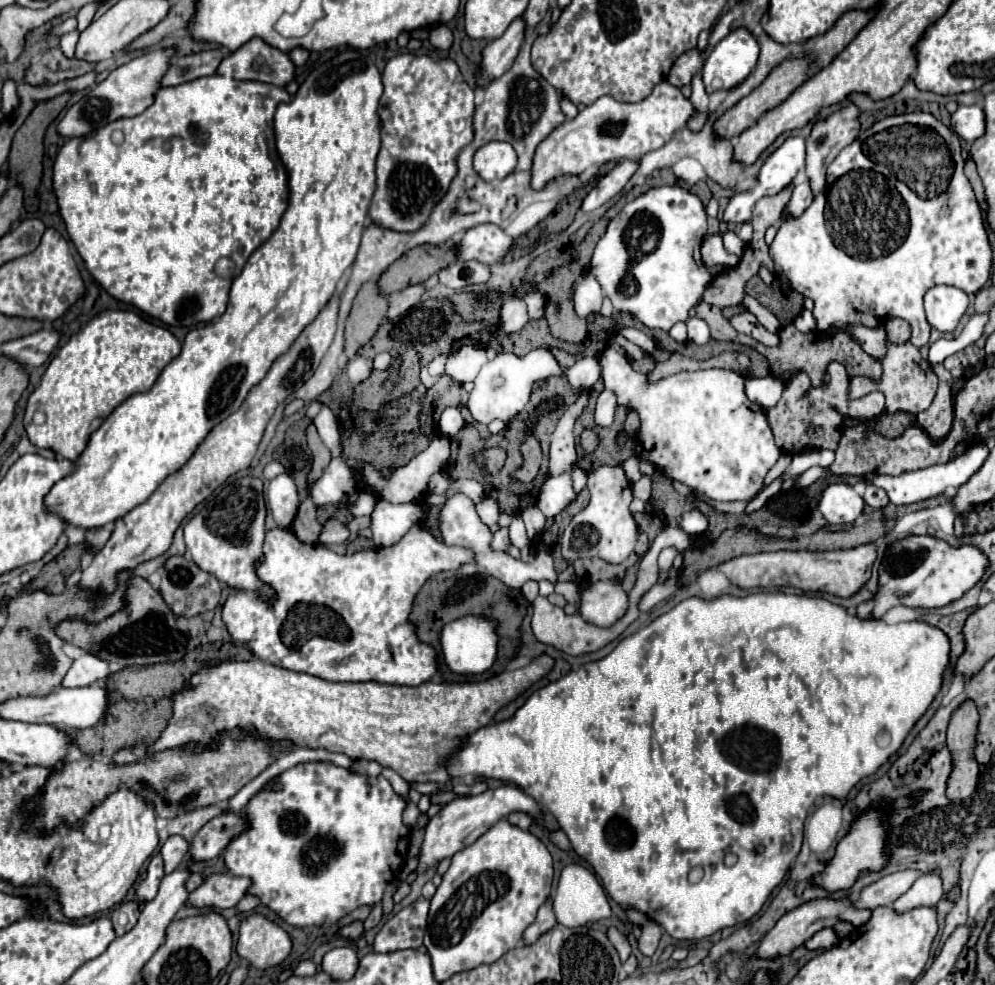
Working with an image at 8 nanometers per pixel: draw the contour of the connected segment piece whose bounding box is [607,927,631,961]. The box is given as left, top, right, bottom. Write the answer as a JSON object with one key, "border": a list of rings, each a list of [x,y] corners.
{"border":[[[609,927],[607,935],[609,935],[611,943],[615,945],[615,949],[619,951],[619,955],[621,955],[621,961],[627,961],[627,957],[631,955],[631,945],[629,945],[627,937],[625,937],[625,935],[623,935],[623,933],[621,933],[617,927]]]}

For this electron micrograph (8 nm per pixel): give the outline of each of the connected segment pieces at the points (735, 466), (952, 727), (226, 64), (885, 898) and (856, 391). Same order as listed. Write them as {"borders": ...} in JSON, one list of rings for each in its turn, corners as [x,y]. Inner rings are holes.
{"borders":[[[[607,347],[601,355],[601,369],[605,389],[617,395],[617,403],[635,409],[639,415],[639,445],[641,457],[651,461],[667,477],[689,485],[693,491],[707,499],[717,501],[747,501],[753,499],[763,485],[765,475],[779,459],[781,451],[773,441],[771,427],[767,425],[765,413],[757,403],[751,403],[743,391],[745,377],[725,369],[703,369],[703,371],[683,371],[671,377],[663,377],[655,383],[647,375],[631,369],[629,361],[615,349]]],[[[965,701],[953,715],[947,731],[947,747],[951,751],[953,769],[947,779],[947,797],[951,801],[967,799],[975,787],[979,777],[979,765],[975,761],[977,747],[977,723],[979,715],[973,701]]],[[[259,37],[251,39],[249,43],[245,43],[243,47],[239,47],[235,53],[231,53],[227,59],[221,61],[221,65],[217,67],[217,75],[225,75],[225,71],[231,71],[231,77],[233,79],[239,79],[239,81],[261,81],[261,83],[275,83],[277,87],[285,87],[291,79],[293,79],[293,73],[295,73],[295,67],[289,59],[287,53],[267,45],[265,41],[261,41]]],[[[903,869],[903,871],[895,871],[891,875],[881,877],[879,881],[867,885],[859,897],[853,899],[853,905],[859,909],[875,909],[881,905],[891,907],[893,901],[903,895],[913,883],[915,879],[921,875],[921,871],[915,869]]],[[[887,343],[887,355],[881,359],[881,365],[883,365],[881,381],[871,381],[867,377],[851,379],[851,387],[849,387],[851,399],[863,397],[871,391],[881,391],[885,395],[885,412],[887,413],[895,413],[895,411],[917,413],[917,411],[923,411],[925,407],[931,405],[935,391],[937,391],[937,375],[933,373],[929,363],[921,361],[917,347],[913,347],[911,343],[905,343],[905,345]]]]}

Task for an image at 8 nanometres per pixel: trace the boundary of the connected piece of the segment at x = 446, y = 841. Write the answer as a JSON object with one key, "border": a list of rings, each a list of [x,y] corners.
{"border":[[[501,785],[497,789],[487,789],[487,791],[483,791],[481,795],[475,795],[475,797],[453,799],[435,817],[431,817],[429,823],[427,823],[417,873],[423,873],[427,867],[435,865],[437,861],[441,861],[445,857],[453,857],[457,851],[471,845],[473,841],[477,841],[489,827],[493,827],[497,821],[505,819],[513,811],[523,811],[523,813],[531,815],[537,825],[543,825],[543,815],[541,815],[539,805],[535,803],[535,799],[525,795],[515,785]]]}

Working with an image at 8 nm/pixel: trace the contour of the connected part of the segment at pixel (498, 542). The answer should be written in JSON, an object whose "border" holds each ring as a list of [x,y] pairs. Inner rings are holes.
{"border":[[[499,529],[493,533],[493,539],[491,539],[491,549],[493,551],[509,551],[511,543],[509,543],[509,533],[507,529]]]}

